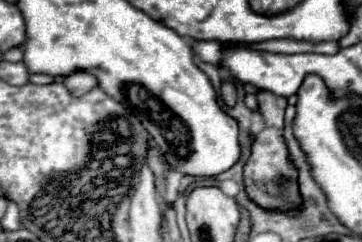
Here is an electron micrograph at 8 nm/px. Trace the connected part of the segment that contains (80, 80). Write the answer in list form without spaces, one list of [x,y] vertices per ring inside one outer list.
[[[76,71],[76,73],[70,73],[70,75],[64,79],[64,85],[72,91],[72,95],[80,97],[80,95],[92,91],[92,89],[98,85],[98,79],[96,79],[92,73]]]

